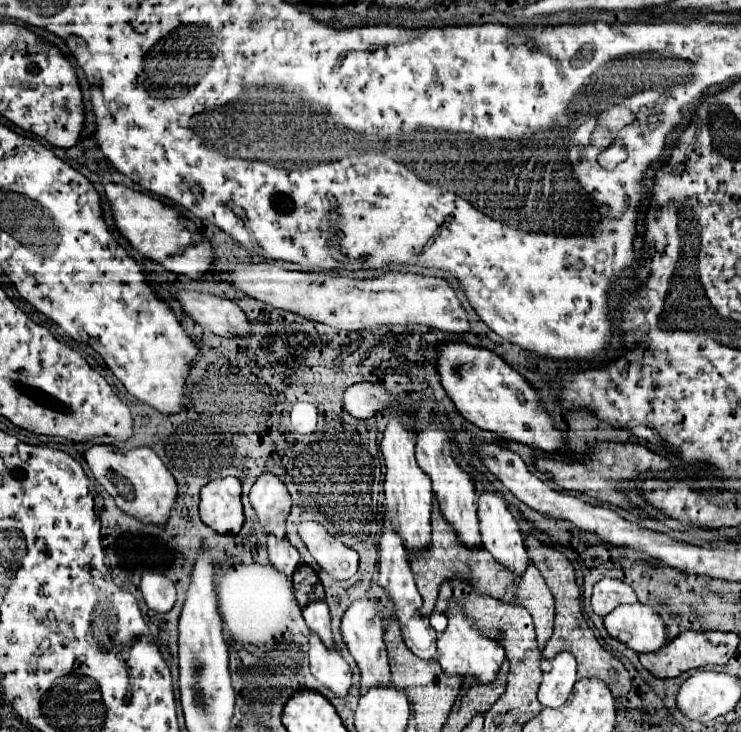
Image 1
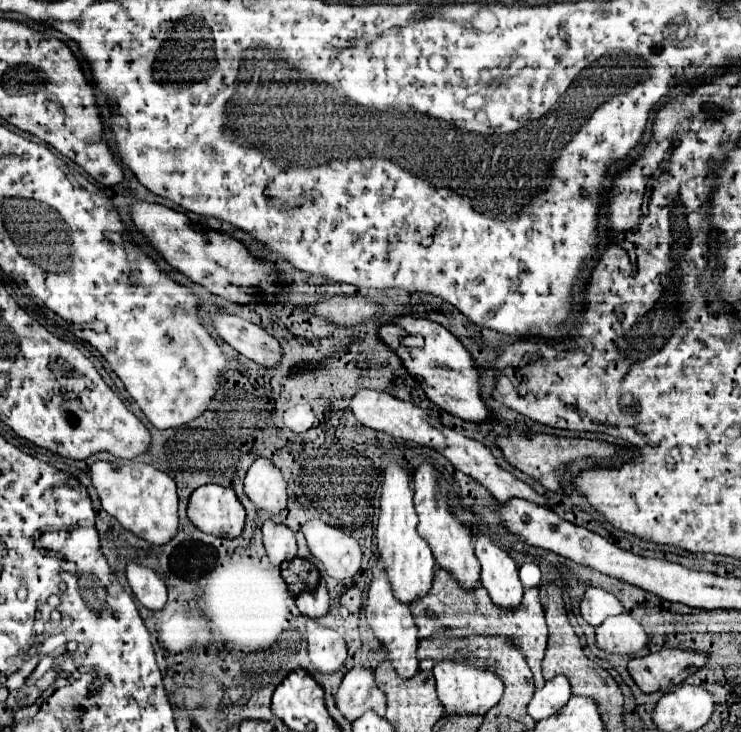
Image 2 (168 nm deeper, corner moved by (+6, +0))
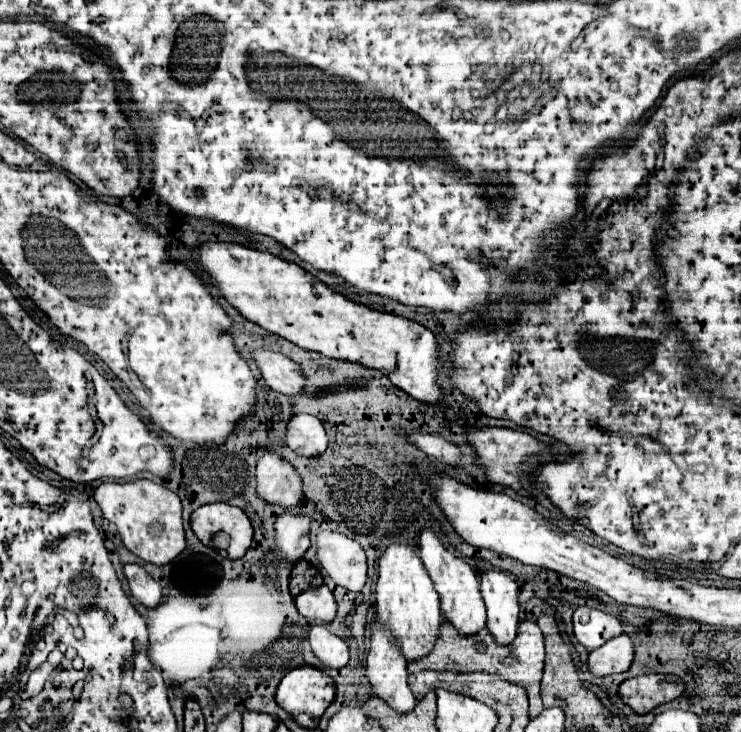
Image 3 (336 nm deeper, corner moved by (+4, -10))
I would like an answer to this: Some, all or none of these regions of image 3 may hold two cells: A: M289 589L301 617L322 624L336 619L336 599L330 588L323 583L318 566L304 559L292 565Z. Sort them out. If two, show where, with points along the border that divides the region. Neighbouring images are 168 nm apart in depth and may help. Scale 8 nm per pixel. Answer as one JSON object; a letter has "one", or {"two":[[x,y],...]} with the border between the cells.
{"A":{"two":[[322,584],[303,591],[294,597]]}}

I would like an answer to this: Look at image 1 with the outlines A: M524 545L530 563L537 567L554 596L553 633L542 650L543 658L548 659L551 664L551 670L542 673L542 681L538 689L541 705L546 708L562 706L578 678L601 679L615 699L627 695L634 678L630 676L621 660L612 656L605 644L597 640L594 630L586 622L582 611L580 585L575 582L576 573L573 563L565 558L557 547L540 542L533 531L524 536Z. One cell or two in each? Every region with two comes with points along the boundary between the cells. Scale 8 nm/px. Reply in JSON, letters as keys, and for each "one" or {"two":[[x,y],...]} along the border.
{"A":{"two":[[548,659],[561,649],[567,649],[576,661],[578,677]]}}

